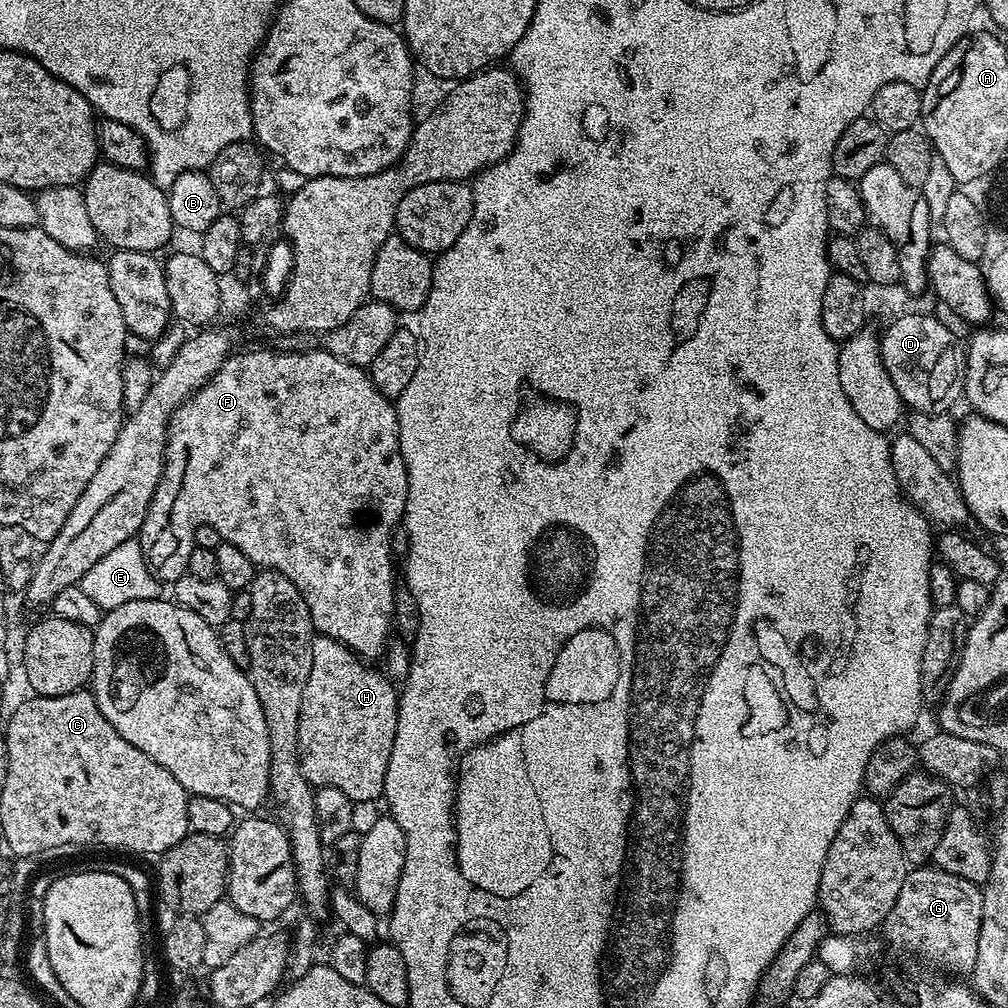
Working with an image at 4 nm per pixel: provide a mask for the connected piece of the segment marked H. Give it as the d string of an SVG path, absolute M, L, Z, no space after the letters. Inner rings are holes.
M317 635L312 641L312 665L310 666L310 678L306 678L306 690L302 690L302 714L298 718L298 750L300 751L300 765L302 774L307 778L313 789L333 788L342 790L346 798L353 800L379 801L384 795L384 783L386 782L386 766L390 762L390 750L394 746L396 735L396 719L398 718L397 689L392 689L392 684L380 672L375 672L375 667L369 666L361 660L355 652L351 652L345 644L339 640L332 640L328 636Z

